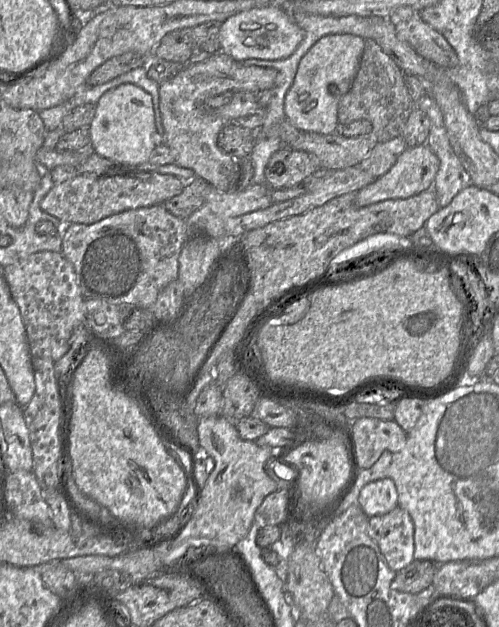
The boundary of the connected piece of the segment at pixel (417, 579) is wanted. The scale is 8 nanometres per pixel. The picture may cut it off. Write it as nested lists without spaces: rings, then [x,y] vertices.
[[[414,560],[396,572],[391,587],[399,592],[418,594],[431,586],[438,565],[429,560]]]

